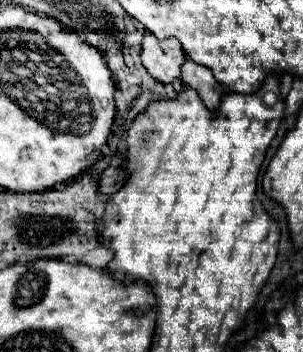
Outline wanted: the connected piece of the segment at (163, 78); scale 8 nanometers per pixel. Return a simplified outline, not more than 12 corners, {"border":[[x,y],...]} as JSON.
{"border":[[143,34],[141,62],[159,82],[179,78],[185,52],[177,38]]}

